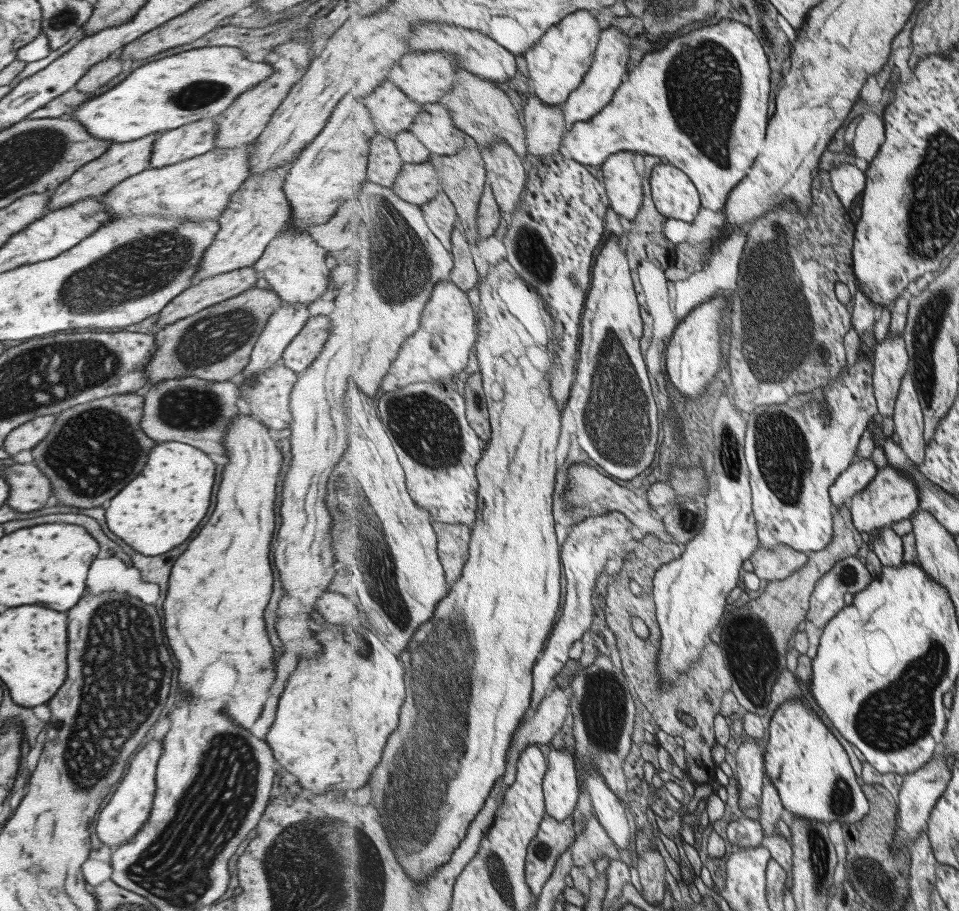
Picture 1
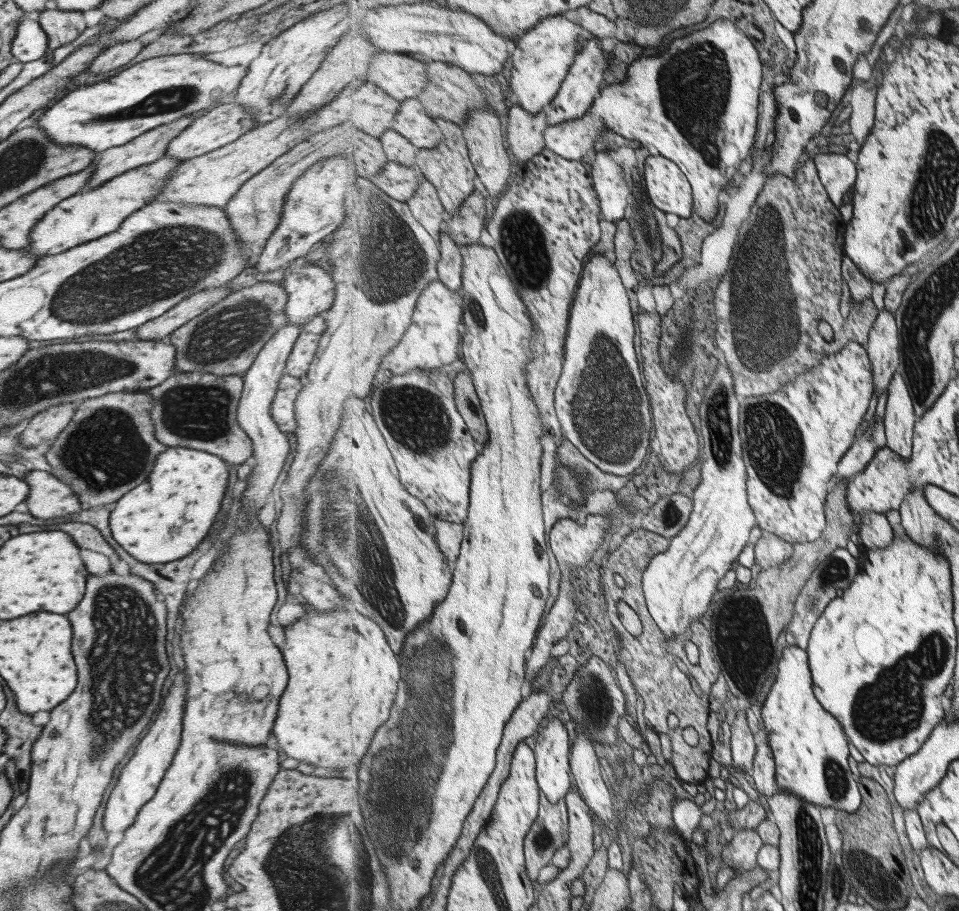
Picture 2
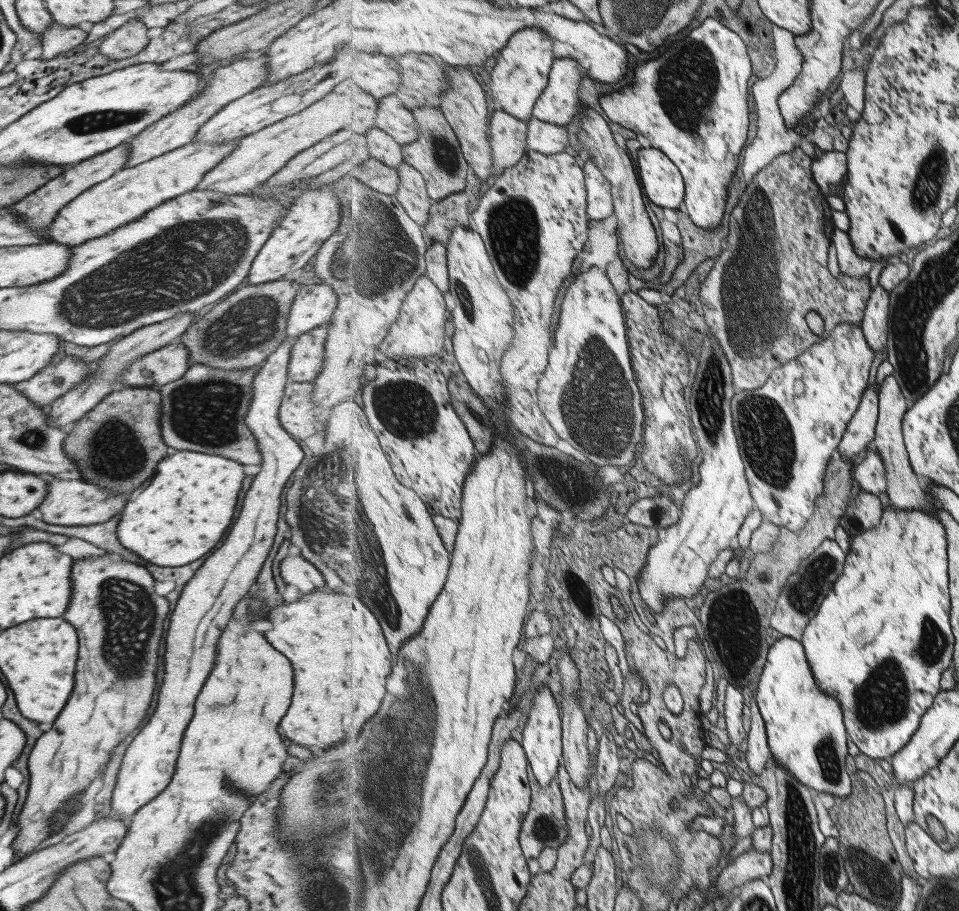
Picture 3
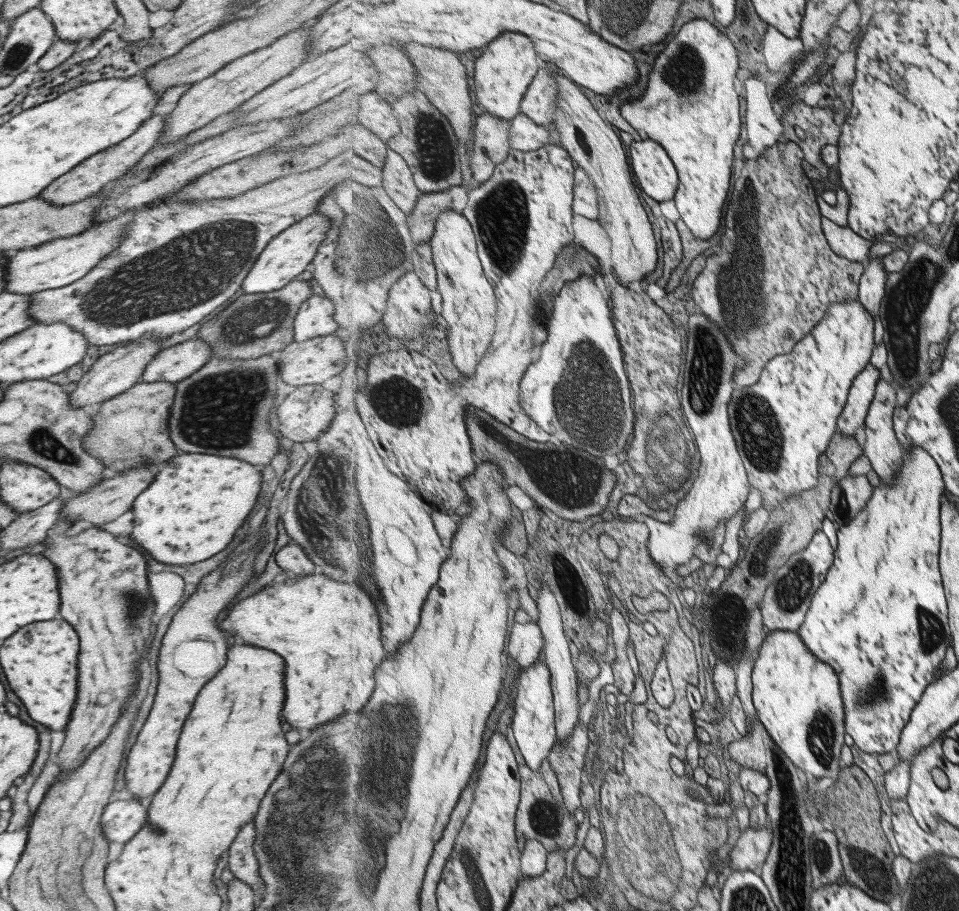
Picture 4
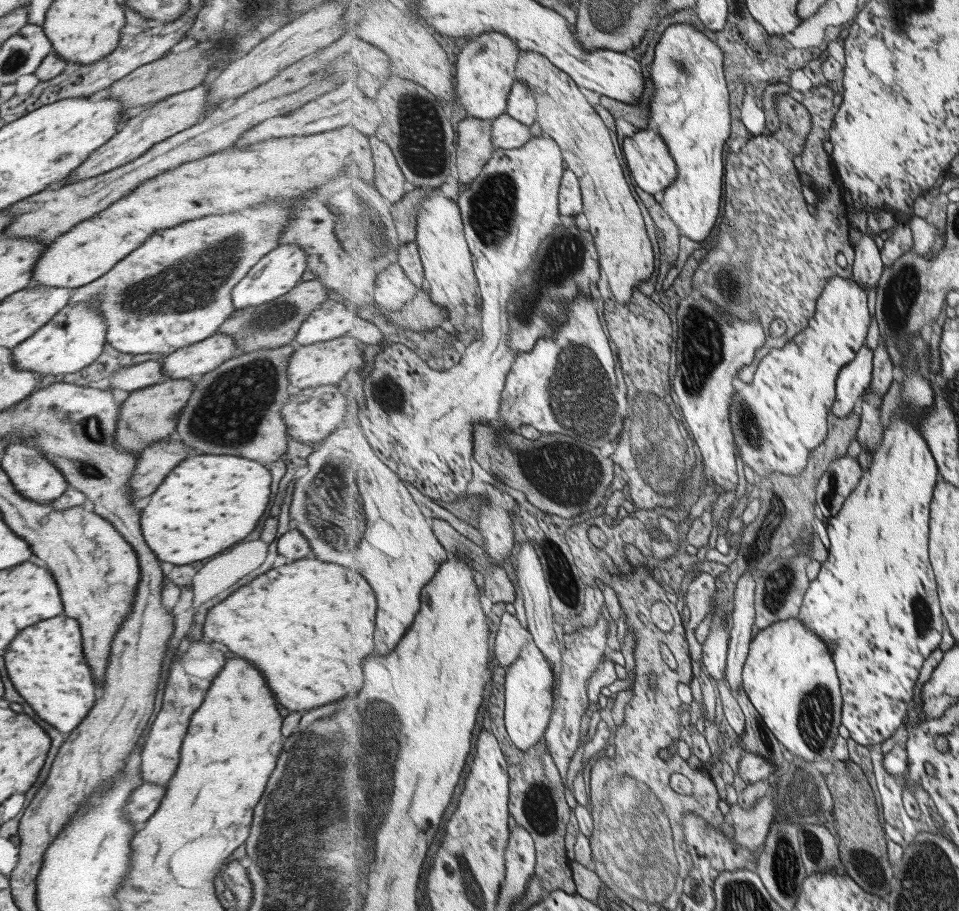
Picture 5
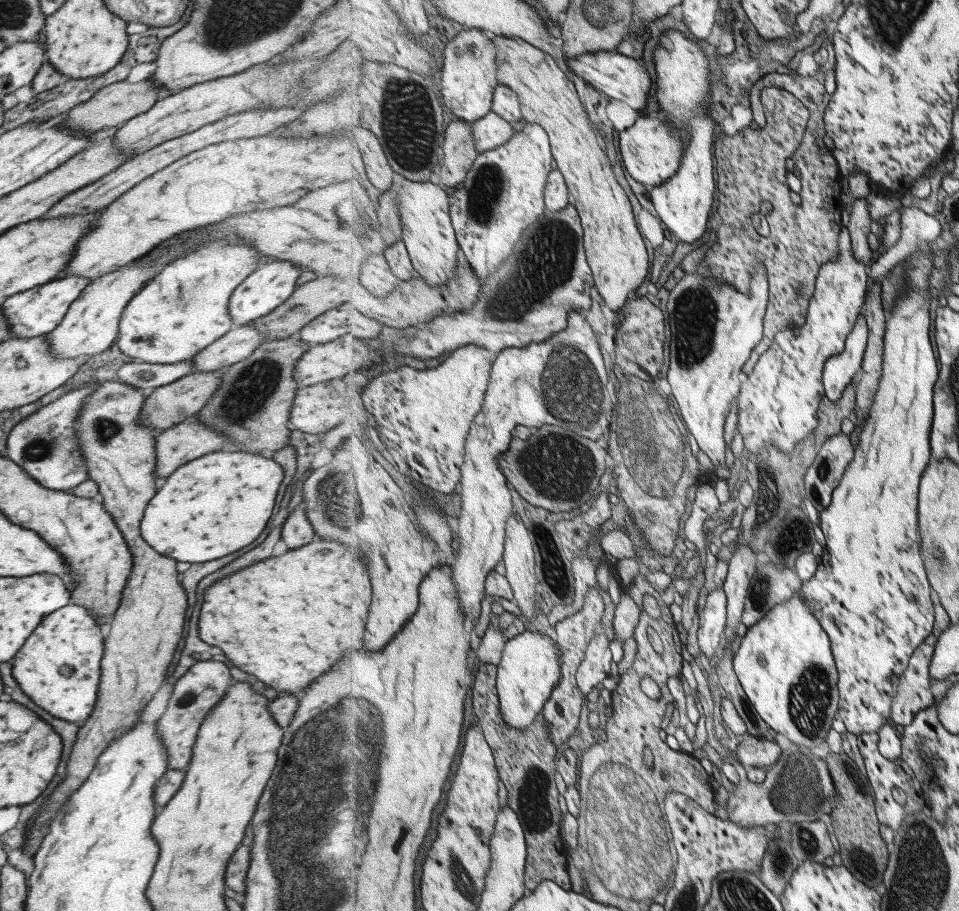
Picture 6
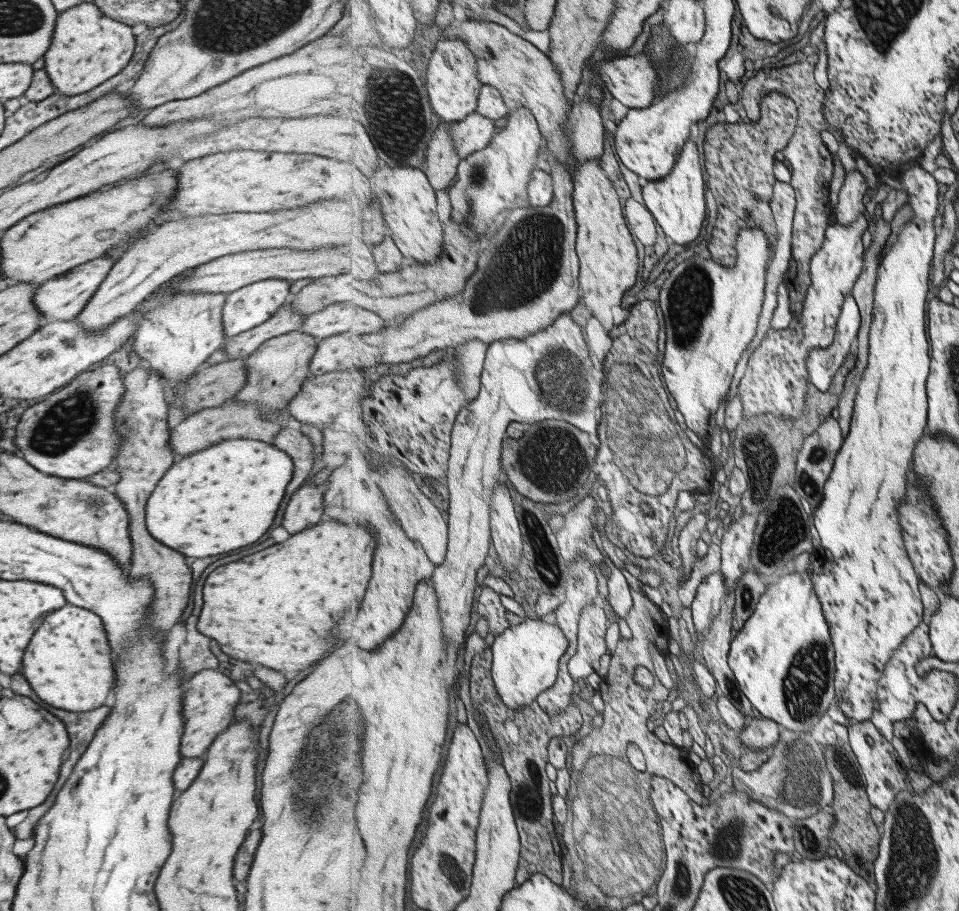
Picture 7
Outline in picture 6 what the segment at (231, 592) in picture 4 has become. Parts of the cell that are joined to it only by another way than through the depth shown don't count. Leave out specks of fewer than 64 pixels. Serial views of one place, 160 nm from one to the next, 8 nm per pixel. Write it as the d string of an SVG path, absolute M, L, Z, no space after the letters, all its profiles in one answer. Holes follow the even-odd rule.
M210 658L192 664L174 682L166 709L156 721L158 739L165 749L167 769L182 770L186 767L203 717L224 697L224 692L231 681L228 668L222 662Z

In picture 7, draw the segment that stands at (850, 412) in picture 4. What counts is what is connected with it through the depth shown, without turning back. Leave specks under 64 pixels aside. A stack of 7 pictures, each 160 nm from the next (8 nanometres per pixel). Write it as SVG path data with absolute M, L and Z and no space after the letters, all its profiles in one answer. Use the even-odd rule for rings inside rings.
M848 294L839 317L834 343L829 348L813 348L807 358L809 382L819 392L831 389L835 375L855 351L861 325L860 306L853 294Z

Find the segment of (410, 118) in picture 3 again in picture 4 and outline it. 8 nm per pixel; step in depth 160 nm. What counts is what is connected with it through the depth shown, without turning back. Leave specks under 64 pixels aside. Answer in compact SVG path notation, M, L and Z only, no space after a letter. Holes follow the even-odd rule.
M375 91L361 94L361 122L375 131L384 141L401 134L402 126L391 104L381 98Z

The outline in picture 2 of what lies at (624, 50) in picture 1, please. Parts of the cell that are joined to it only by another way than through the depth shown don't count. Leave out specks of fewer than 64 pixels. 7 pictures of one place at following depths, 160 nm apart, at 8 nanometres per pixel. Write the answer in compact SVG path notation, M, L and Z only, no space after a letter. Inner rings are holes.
M592 36L591 40L581 48L578 57L575 59L574 65L570 69L570 73L566 76L566 80L562 82L562 89L557 97L550 105L547 105L545 112L548 116L550 125L557 125L575 119L582 119L586 116L594 102L605 87L605 70L609 70L609 57L604 51L601 40L596 36Z

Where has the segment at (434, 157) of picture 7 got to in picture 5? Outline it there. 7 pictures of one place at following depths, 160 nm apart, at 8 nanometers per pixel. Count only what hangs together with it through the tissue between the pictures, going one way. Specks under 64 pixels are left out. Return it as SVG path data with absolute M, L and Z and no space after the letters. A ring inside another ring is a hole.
M467 116L458 123L456 173L459 182L471 183L483 171L493 156L492 138L494 120Z

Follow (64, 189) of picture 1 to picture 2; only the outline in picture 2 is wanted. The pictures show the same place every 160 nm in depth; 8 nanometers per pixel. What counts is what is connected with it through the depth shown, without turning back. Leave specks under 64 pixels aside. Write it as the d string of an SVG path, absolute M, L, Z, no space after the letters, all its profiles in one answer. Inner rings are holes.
M204 112L198 114L190 114L189 116L183 116L168 122L161 126L156 126L147 132L141 133L138 137L133 138L129 142L122 144L121 146L114 146L110 149L102 150L98 154L98 158L95 160L95 169L87 179L86 185L81 190L91 189L92 187L103 184L107 179L113 178L115 175L123 174L128 170L135 169L144 165L151 165L151 162L157 161L159 158L164 156L166 151L167 143L176 137L181 130L188 127L193 120L197 119L199 115L203 115Z

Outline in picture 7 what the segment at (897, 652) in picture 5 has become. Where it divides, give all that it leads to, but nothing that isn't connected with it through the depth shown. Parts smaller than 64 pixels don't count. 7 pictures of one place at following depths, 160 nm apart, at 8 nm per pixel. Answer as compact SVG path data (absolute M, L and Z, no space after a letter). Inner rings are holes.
M912 164L911 168L904 172L901 184L910 196L909 204L914 210L914 218L904 226L898 241L881 259L875 289L874 317L870 334L869 367L867 367L867 371L865 371L865 375L861 379L861 385L859 385L859 393L857 393L857 399L855 399L855 410L849 435L845 438L843 448L837 455L833 472L826 482L824 500L821 502L821 506L817 508L817 512L815 512L815 526L819 528L818 534L821 538L821 546L811 552L811 566L807 572L807 576L813 582L813 590L819 593L819 602L821 602L821 608L823 608L823 612L826 615L831 642L833 642L833 648L835 648L835 696L837 698L837 707L844 710L844 713L849 718L854 718L857 723L872 720L875 702L878 702L878 690L881 687L882 675L885 672L887 663L894 657L894 652L899 650L903 642L906 642L906 639L910 637L910 634L922 624L923 612L925 612L925 606L923 606L923 600L921 600L921 592L919 592L921 580L919 580L920 576L906 547L905 534L903 534L905 531L900 522L899 505L905 501L908 481L912 480L916 446L923 439L923 435L927 434L926 427L929 425L930 398L927 394L927 382L933 369L933 358L932 346L929 346L929 338L927 338L927 296L929 296L929 274L931 274L931 264L933 264L933 250L936 247L935 236L937 236L935 234L935 220L933 220L933 216L939 214L939 192L941 192L941 186L939 186L939 181L934 177L933 173L929 174L919 164L918 166Z

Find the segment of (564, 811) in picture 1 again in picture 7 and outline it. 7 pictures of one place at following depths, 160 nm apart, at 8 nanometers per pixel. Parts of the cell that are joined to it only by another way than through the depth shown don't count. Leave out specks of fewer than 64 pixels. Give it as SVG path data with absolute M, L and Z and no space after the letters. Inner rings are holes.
M525 620L510 626L503 634L491 639L494 665L494 683L502 701L513 709L533 704L539 695L550 689L557 681L560 662L566 654L570 642L561 626L537 620Z

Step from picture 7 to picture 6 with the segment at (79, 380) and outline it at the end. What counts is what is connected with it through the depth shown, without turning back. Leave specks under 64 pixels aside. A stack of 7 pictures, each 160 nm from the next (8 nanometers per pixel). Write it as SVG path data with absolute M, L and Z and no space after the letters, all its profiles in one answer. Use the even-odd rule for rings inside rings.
M87 383L86 387L68 391L21 419L5 440L5 457L34 478L35 482L51 490L68 490L87 480L88 473L76 443L75 419L85 398L91 396L97 388L98 385Z

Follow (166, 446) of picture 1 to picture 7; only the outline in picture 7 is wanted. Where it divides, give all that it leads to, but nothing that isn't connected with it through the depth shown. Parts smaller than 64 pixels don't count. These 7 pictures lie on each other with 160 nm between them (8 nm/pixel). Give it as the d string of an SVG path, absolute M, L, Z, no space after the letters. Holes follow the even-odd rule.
M223 440L189 454L173 463L147 498L147 532L163 546L191 558L247 546L271 526L292 470L291 458L285 452L255 440Z

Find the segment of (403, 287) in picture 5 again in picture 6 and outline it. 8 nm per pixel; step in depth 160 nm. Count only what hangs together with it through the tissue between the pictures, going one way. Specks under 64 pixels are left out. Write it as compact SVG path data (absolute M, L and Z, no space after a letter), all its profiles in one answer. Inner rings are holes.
M370 252L362 266L358 282L377 297L389 296L402 280L393 272L385 254L377 255Z

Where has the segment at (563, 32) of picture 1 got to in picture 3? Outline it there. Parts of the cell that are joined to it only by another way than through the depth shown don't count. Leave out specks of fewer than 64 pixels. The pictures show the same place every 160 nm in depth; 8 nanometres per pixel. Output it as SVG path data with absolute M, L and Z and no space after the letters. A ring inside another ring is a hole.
M525 28L515 33L502 50L502 56L497 56L497 63L490 74L490 88L498 106L521 120L529 121L538 99L550 85L551 69L556 58L552 38L543 30Z

